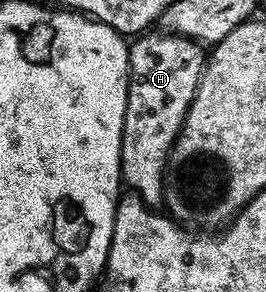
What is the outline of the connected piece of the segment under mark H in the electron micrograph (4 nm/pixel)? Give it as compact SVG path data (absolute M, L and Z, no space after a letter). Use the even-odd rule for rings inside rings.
M161 30L147 31L135 40L138 41L135 44L133 41L129 45L130 85L122 131L122 183L133 195L139 196L143 204L158 206L164 200L166 160L170 156L172 146L178 140L182 123L186 121L190 104L198 89L198 80L202 76L202 71L206 69L208 52L196 40Z

